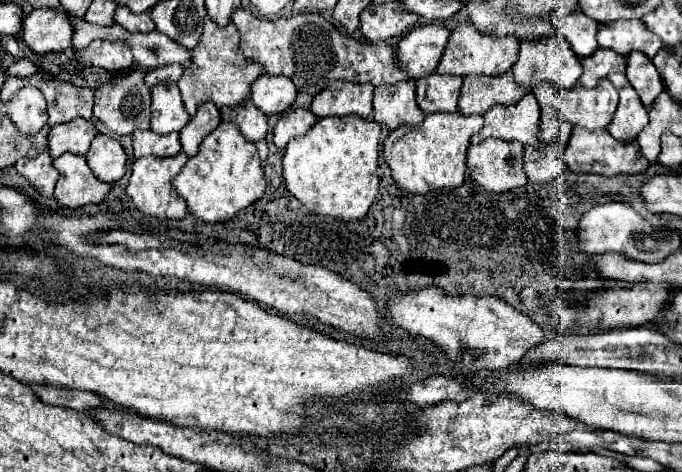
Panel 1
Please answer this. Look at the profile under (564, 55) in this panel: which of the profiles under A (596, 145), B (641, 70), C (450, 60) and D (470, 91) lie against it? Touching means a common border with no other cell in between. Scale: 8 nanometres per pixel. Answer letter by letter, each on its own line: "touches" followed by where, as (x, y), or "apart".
A: apart
B: apart
C: touches (516, 56)
D: touches (515, 81)

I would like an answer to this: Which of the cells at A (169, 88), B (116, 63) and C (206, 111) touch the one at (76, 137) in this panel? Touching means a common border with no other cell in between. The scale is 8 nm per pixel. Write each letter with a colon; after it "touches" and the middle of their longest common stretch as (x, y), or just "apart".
A: apart
B: apart
C: apart

